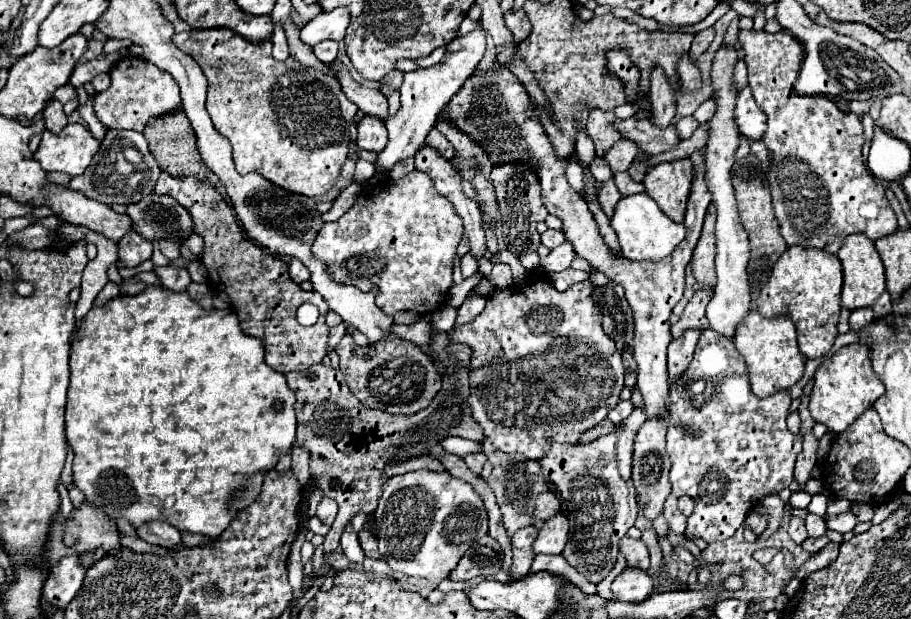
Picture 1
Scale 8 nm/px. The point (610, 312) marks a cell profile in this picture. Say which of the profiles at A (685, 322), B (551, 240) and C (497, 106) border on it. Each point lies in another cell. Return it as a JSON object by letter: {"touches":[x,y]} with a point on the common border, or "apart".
{"A":"apart","B":"apart","C":{"touches":[632,317]}}

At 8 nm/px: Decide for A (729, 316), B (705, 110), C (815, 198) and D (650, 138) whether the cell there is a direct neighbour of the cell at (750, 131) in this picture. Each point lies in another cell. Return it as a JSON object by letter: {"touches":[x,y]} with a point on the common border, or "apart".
{"A":{"touches":[734,116]},"B":"apart","C":{"touches":[759,108]},"D":"apart"}

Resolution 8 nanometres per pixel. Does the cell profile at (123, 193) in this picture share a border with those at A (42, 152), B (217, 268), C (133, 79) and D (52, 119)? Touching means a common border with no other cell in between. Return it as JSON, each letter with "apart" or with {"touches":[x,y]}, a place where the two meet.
{"A":{"touches":[89,162]},"B":{"touches":[156,180]},"C":{"touches":[125,130]},"D":"apart"}

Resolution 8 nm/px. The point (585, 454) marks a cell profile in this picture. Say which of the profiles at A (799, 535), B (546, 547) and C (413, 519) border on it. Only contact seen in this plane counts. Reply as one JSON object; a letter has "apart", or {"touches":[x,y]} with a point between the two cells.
{"A":"apart","B":{"touches":[568,532]},"C":"apart"}

